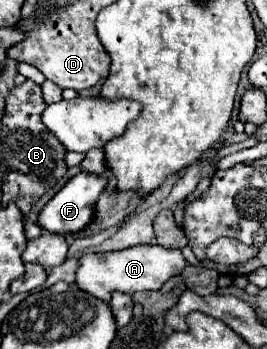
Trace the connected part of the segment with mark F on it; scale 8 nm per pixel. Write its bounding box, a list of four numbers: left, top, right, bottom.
[38,173,106,235]

